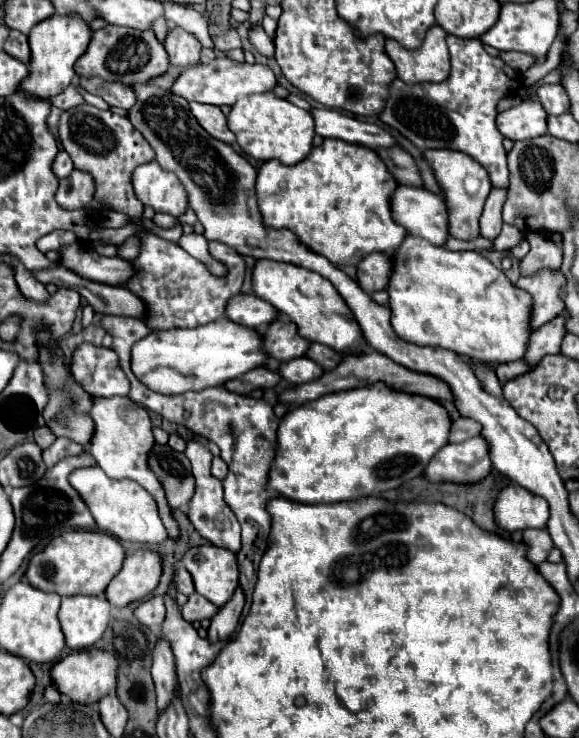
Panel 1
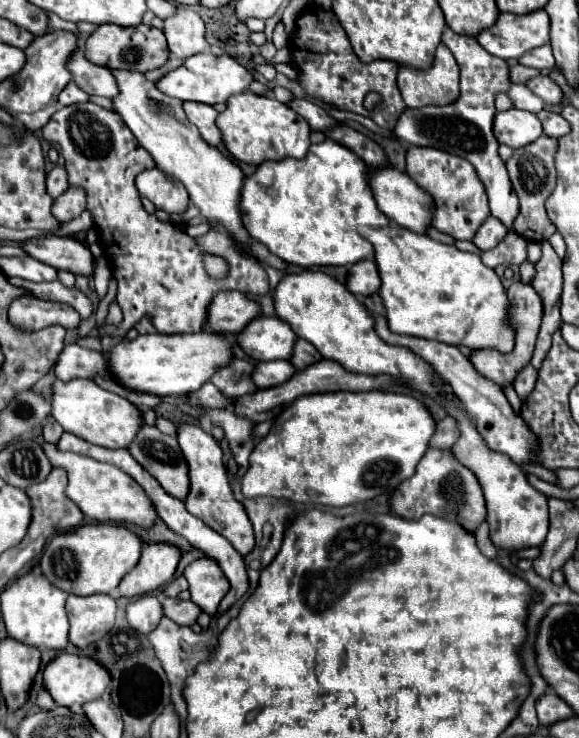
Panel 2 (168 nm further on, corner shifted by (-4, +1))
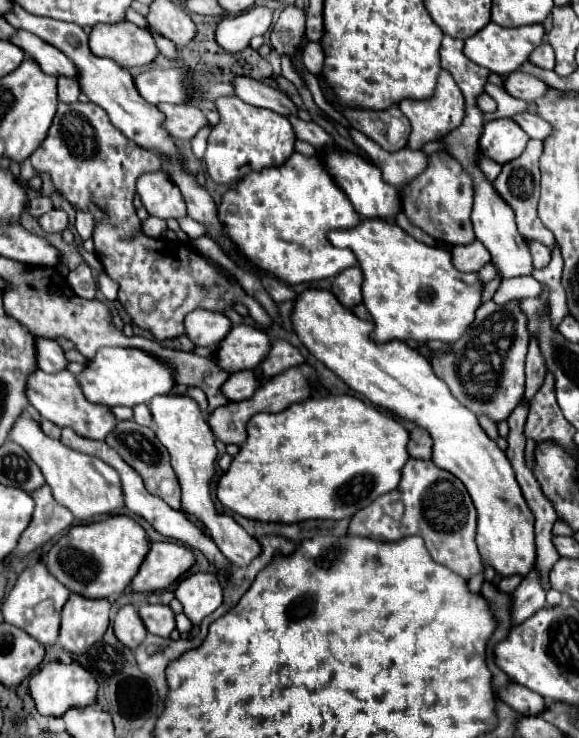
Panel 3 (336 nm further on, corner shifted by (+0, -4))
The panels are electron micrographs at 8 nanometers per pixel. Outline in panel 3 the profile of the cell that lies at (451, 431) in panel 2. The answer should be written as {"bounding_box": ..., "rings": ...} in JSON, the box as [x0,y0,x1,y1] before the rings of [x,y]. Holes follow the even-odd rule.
{"bounding_box":[407,428,433,458],"rings":[[[413,428],[411,430],[411,442],[407,446],[409,454],[413,458],[431,458],[431,448],[433,448],[433,438],[425,428]]]}

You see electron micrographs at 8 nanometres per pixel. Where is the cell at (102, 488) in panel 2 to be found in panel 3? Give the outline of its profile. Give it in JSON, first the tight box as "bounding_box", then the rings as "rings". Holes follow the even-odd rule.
{"bounding_box":[11,416,125,522],"rings":[[[19,416],[19,420],[11,428],[11,440],[17,442],[31,456],[31,460],[41,468],[47,484],[53,490],[55,500],[61,506],[69,508],[77,520],[95,522],[99,518],[109,518],[125,508],[123,488],[115,468],[111,468],[109,464],[105,464],[95,456],[73,452],[71,448],[63,446],[59,440],[47,438],[41,426],[33,418]]]}

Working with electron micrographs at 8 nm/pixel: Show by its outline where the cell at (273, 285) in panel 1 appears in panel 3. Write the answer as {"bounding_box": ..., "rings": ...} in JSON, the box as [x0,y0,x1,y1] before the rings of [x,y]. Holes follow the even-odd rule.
{"bounding_box":[291,288,537,576],"rings":[[[317,288],[303,290],[295,298],[295,304],[291,310],[291,324],[293,324],[293,330],[297,332],[299,340],[303,342],[303,346],[319,362],[323,362],[329,370],[333,370],[349,388],[367,396],[373,404],[383,406],[383,408],[395,412],[397,416],[429,430],[429,434],[433,438],[433,458],[431,460],[439,468],[449,470],[459,480],[463,480],[465,488],[469,490],[469,496],[473,498],[473,504],[477,508],[477,546],[479,546],[481,558],[485,560],[487,566],[493,566],[501,576],[511,576],[511,574],[525,576],[533,568],[535,558],[537,558],[533,512],[529,510],[529,506],[521,494],[521,488],[515,480],[513,468],[511,468],[505,452],[483,432],[475,414],[469,408],[463,408],[463,404],[459,404],[459,400],[455,400],[455,396],[451,396],[447,384],[435,376],[431,362],[401,340],[391,340],[385,344],[375,342],[371,338],[371,332],[375,328],[373,322],[357,318],[329,290],[317,290]]]}

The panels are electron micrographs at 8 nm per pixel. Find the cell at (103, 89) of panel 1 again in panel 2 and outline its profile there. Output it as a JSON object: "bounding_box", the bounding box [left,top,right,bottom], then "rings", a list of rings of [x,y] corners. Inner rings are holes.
{"bounding_box":[67,49,119,99],"rings":[[[81,49],[71,53],[67,61],[67,69],[73,75],[73,81],[89,95],[103,95],[113,99],[119,93],[117,81],[111,75],[111,71],[107,67],[99,67],[87,61]]]}

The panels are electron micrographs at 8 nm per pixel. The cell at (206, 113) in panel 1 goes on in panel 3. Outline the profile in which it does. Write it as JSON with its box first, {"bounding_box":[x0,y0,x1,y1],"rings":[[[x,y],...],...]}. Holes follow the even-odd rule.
{"bounding_box":[161,104,211,140],"rings":[[[161,104],[161,112],[165,112],[165,128],[175,136],[175,140],[191,140],[201,128],[211,128],[203,110],[193,104]]]}

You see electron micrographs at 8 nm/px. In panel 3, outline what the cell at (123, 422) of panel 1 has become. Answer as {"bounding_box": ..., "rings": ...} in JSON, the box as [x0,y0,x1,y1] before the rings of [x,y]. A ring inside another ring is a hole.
{"bounding_box":[27,370,119,440],"rings":[[[37,370],[27,380],[27,398],[29,398],[29,404],[35,406],[45,420],[57,424],[59,428],[71,428],[79,436],[89,440],[105,440],[107,434],[111,434],[119,422],[109,406],[93,404],[85,398],[77,378],[69,370],[57,372],[57,374],[47,374],[43,370]]]}

